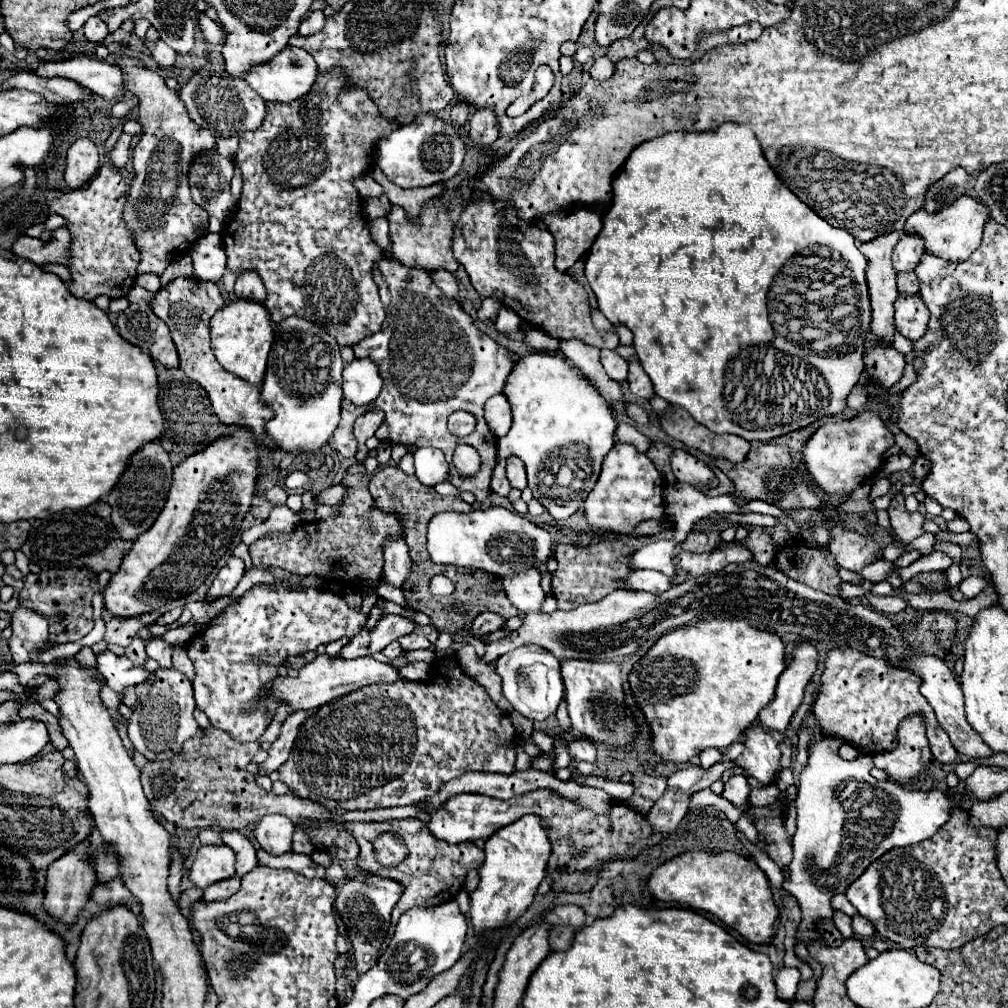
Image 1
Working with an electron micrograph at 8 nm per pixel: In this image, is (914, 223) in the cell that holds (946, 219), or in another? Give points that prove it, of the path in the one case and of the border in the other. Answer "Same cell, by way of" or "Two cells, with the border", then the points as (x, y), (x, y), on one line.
Same cell, by way of (930, 222)

